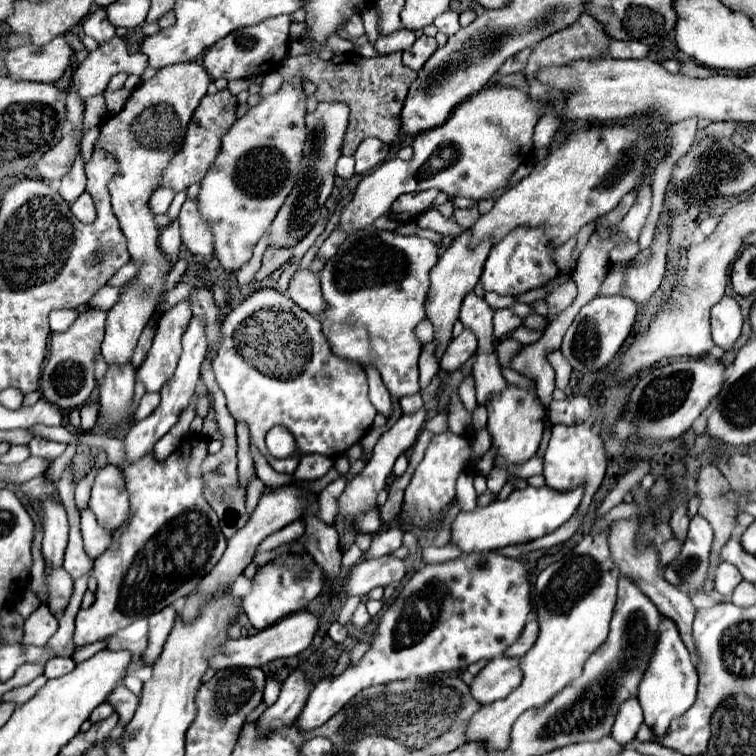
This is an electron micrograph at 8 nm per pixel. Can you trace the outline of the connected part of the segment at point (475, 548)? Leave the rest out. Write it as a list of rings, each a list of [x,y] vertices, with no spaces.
[[[546,484],[540,488],[526,486],[524,490],[514,490],[502,502],[492,502],[490,506],[476,508],[474,512],[460,512],[452,522],[452,542],[456,542],[462,552],[470,554],[470,552],[482,552],[482,550],[488,552],[492,548],[496,550],[510,544],[542,538],[570,520],[570,516],[576,512],[576,508],[582,502],[582,496],[584,496],[584,484],[580,484],[570,492],[556,492]]]

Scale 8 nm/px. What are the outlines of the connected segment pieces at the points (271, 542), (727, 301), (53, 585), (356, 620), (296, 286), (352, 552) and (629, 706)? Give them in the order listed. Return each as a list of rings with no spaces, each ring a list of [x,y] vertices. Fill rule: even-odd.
[[[298,519],[282,530],[264,539],[256,549],[256,553],[270,551],[282,544],[288,544],[298,540],[304,534],[304,520]]]
[[[724,296],[712,308],[712,338],[714,338],[714,342],[718,346],[722,346],[724,350],[730,350],[740,336],[740,328],[742,328],[740,306],[734,298]]]
[[[64,568],[48,570],[48,608],[52,614],[60,614],[72,596],[72,580]]]
[[[360,603],[351,617],[352,625],[358,630],[362,630],[371,620],[366,605]]]
[[[296,270],[288,284],[288,296],[298,302],[300,308],[318,316],[324,310],[324,300],[320,294],[320,278],[310,270]]]
[[[353,544],[349,550],[343,553],[341,567],[353,567],[357,562],[359,562],[361,556],[362,551],[356,544]]]
[[[630,698],[622,702],[616,722],[612,726],[612,738],[620,744],[630,744],[630,740],[636,736],[642,722],[644,718],[642,718],[642,708],[638,704],[638,698]]]

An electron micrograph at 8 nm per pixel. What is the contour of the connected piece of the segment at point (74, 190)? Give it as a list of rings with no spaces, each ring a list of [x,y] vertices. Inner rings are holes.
[[[78,152],[70,172],[60,180],[60,186],[58,186],[58,192],[72,204],[82,192],[86,190],[86,174],[84,174],[84,160],[82,160],[82,154]]]

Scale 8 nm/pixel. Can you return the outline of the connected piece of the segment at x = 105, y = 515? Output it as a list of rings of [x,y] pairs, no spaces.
[[[106,464],[98,470],[88,506],[98,524],[106,530],[116,530],[126,520],[130,510],[128,492],[124,490],[120,470],[114,464]]]

